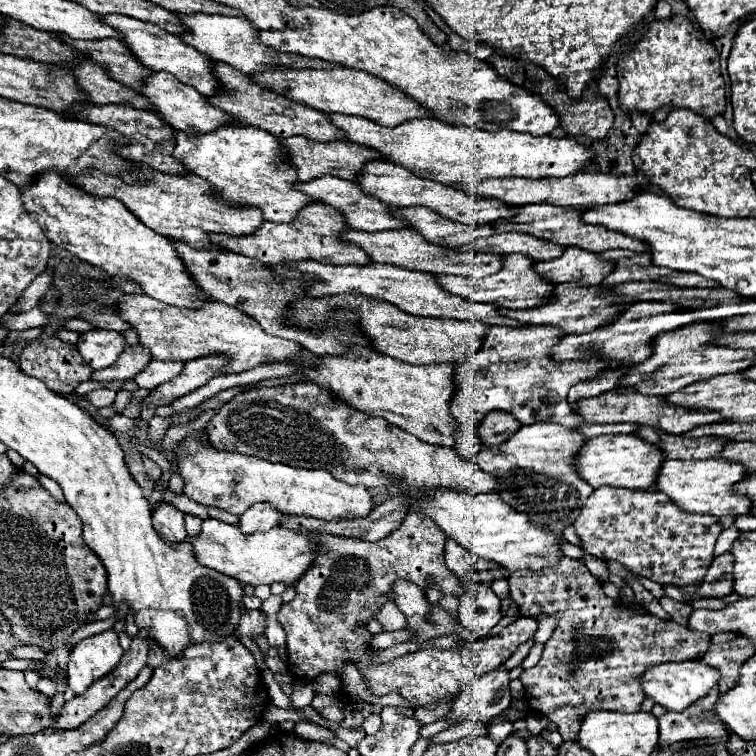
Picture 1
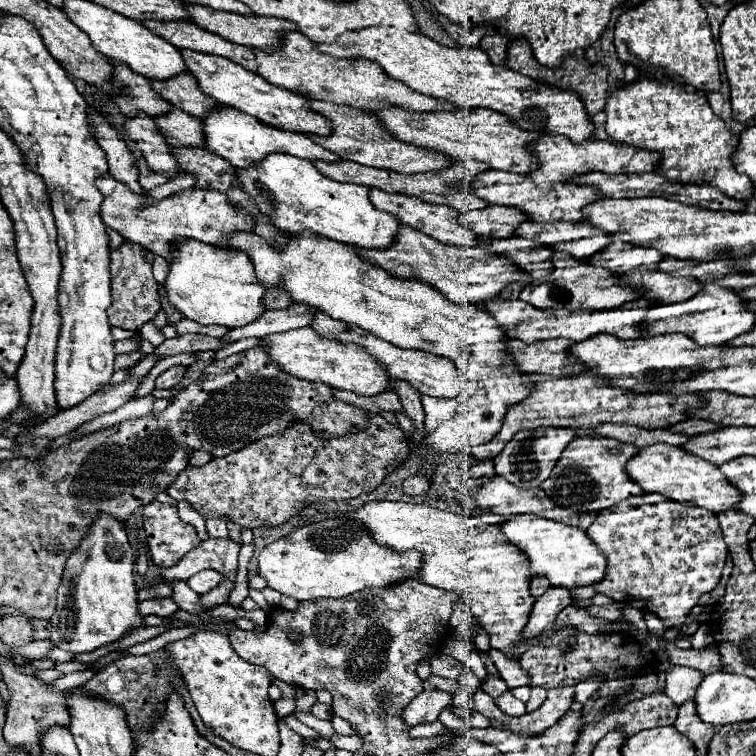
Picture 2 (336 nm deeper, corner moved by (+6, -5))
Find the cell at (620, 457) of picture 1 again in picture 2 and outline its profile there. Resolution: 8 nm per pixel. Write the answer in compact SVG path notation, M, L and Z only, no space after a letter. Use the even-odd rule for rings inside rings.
M666 443L644 447L634 459L630 459L626 467L630 479L640 483L644 491L660 493L678 503L694 503L698 507L712 511L714 515L734 509L742 501L742 493L720 473L720 469L714 463L708 463L680 447L672 447Z

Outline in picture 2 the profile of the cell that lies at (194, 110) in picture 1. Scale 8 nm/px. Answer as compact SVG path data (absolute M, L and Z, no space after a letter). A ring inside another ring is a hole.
M222 107L218 111L212 111L208 117L204 117L202 123L204 123L204 133L206 133L206 149L212 153L218 153L220 157L224 157L234 167L240 167L240 169L260 163L270 153L288 153L288 155L302 157L308 161L326 161L326 163L340 161L336 153L320 147L310 137L278 131L276 127L266 127L264 123L254 121L254 117L244 115L242 111L232 109L232 107Z

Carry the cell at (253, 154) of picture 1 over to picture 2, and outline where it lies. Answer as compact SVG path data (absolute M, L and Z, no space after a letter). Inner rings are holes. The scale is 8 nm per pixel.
M274 153L262 159L262 163L238 169L236 173L244 191L258 203L258 209L286 233L320 235L366 249L386 249L396 241L400 221L386 211L378 211L370 203L370 187L332 181L310 161Z

